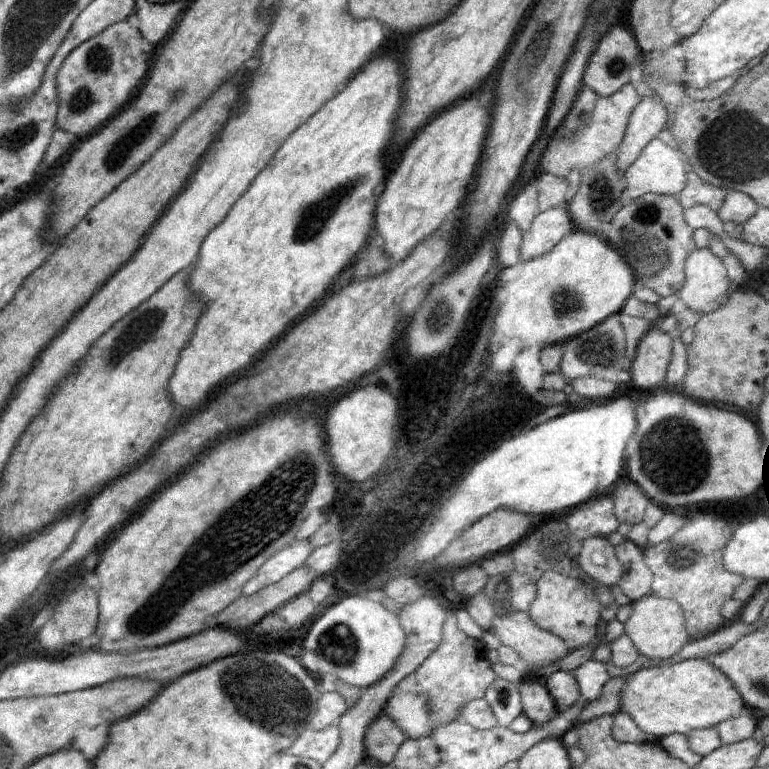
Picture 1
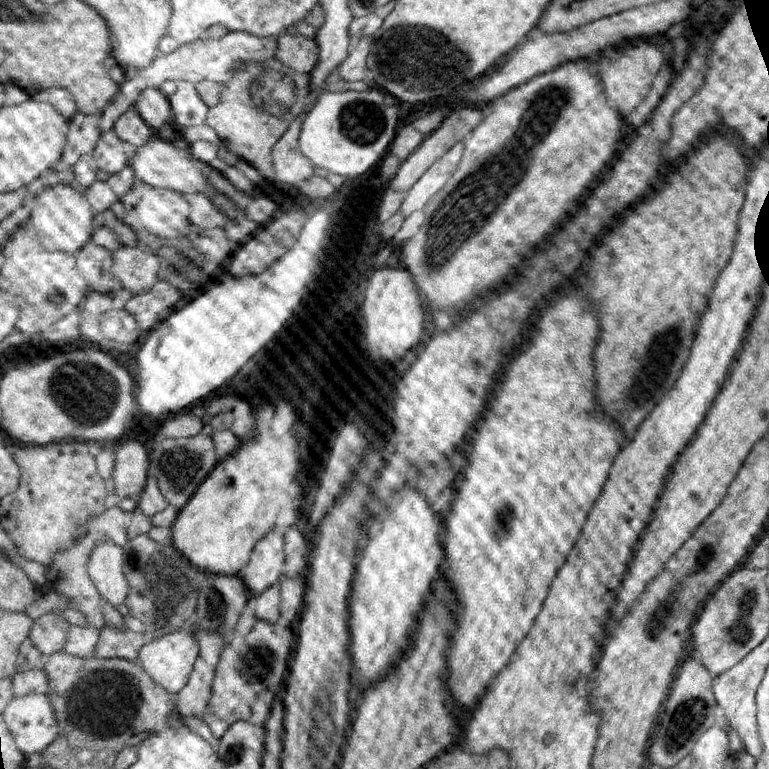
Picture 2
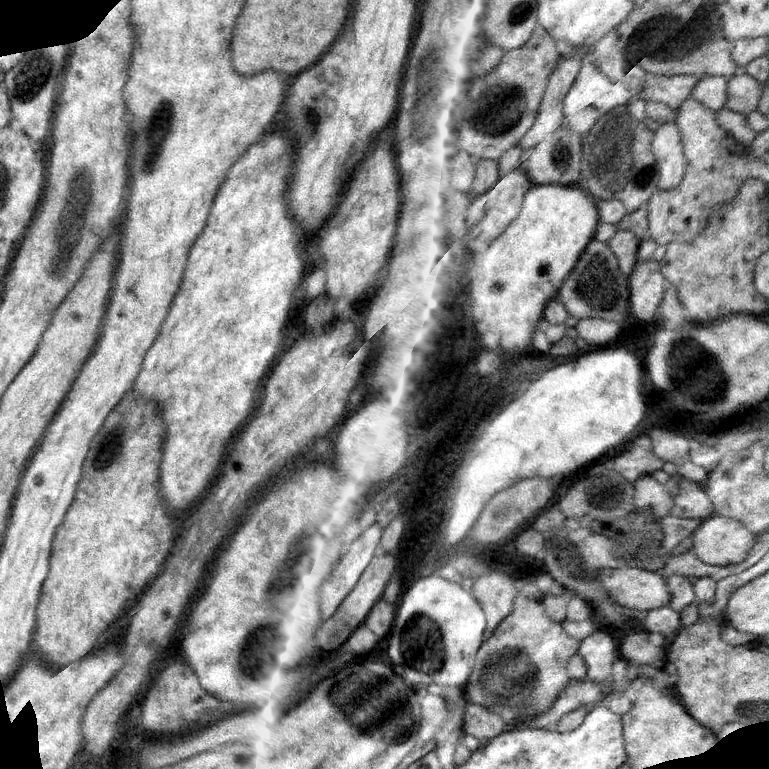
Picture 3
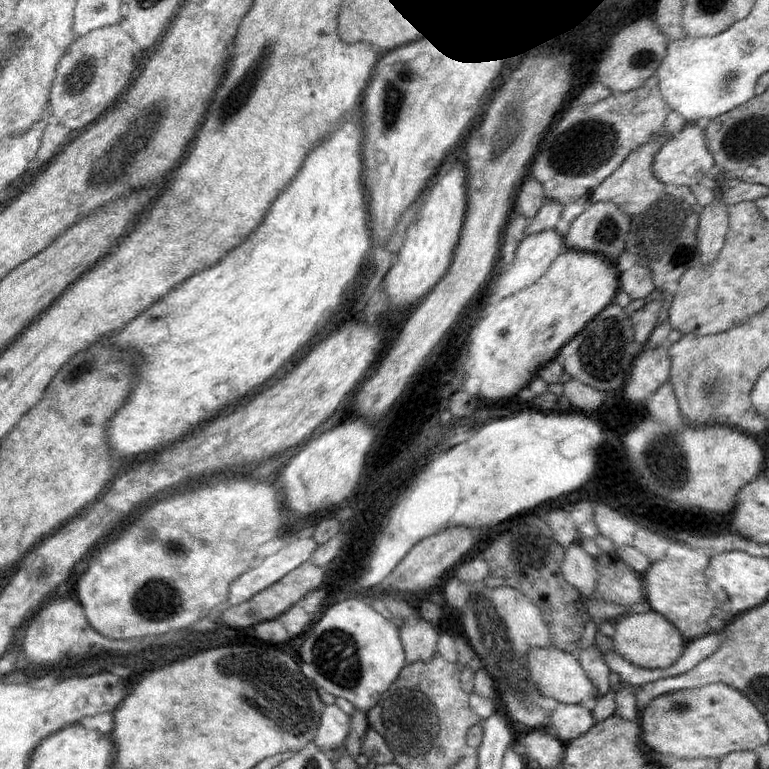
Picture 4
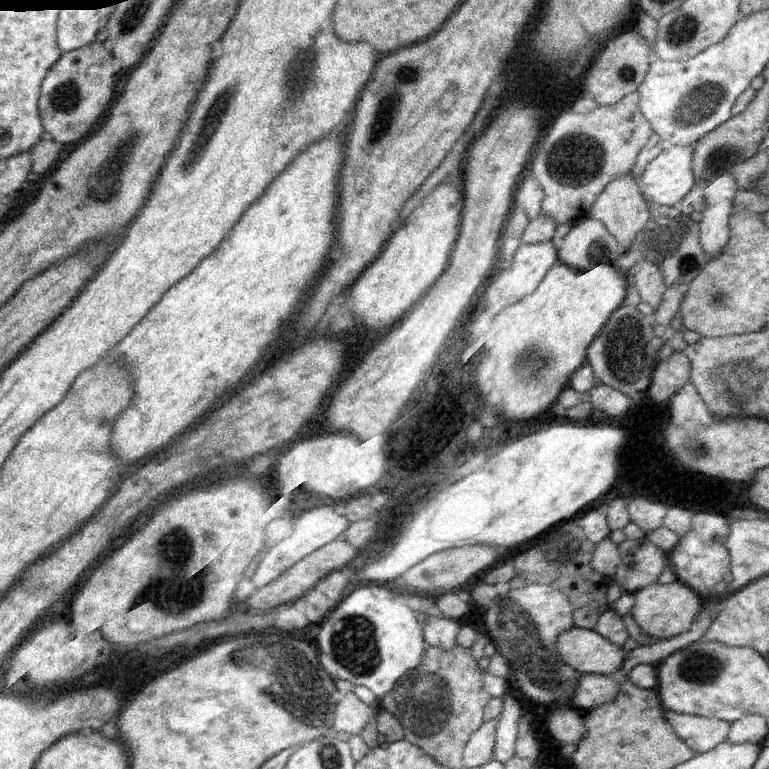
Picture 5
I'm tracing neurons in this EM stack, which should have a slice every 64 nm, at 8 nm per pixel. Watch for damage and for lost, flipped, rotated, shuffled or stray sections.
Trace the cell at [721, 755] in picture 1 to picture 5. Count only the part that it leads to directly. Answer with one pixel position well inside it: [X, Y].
[727, 765]

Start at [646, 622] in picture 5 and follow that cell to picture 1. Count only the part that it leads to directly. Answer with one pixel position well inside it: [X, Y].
[658, 628]

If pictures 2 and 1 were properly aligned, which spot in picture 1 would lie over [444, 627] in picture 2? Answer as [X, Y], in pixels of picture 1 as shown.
[382, 148]

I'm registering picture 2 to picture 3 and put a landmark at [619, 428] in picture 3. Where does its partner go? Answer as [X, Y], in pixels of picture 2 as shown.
[169, 331]

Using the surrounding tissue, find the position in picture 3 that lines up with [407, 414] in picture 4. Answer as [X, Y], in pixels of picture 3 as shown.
[429, 384]

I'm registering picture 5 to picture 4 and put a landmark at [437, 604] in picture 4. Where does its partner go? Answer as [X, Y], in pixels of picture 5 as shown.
[462, 599]

